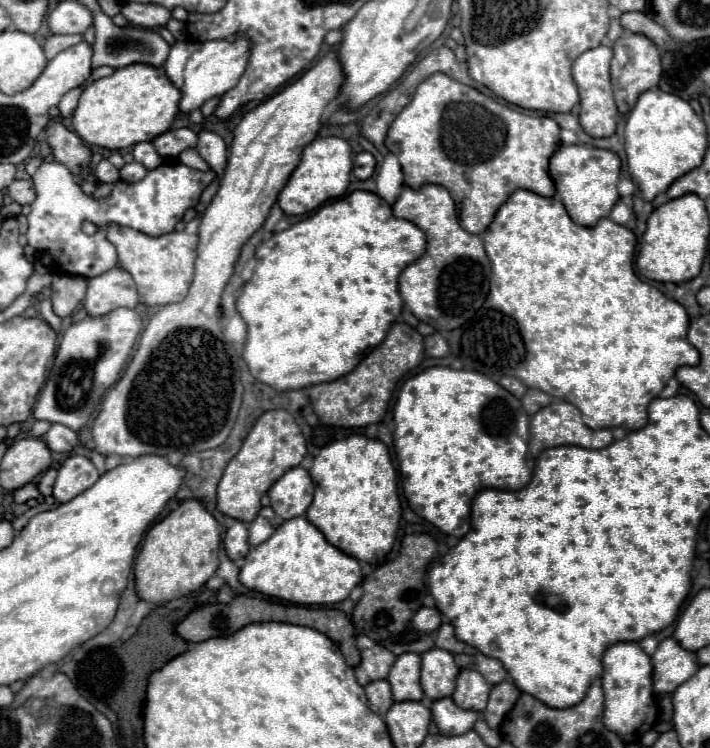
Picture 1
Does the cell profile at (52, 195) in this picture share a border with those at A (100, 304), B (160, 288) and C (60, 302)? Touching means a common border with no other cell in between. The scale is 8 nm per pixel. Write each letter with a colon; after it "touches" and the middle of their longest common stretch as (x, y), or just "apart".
A: touches (103, 272)
B: touches (132, 228)
C: touches (73, 274)

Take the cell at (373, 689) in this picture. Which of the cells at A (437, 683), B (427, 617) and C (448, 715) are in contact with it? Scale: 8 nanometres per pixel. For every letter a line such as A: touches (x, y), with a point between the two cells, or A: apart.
A: apart
B: apart
C: apart

